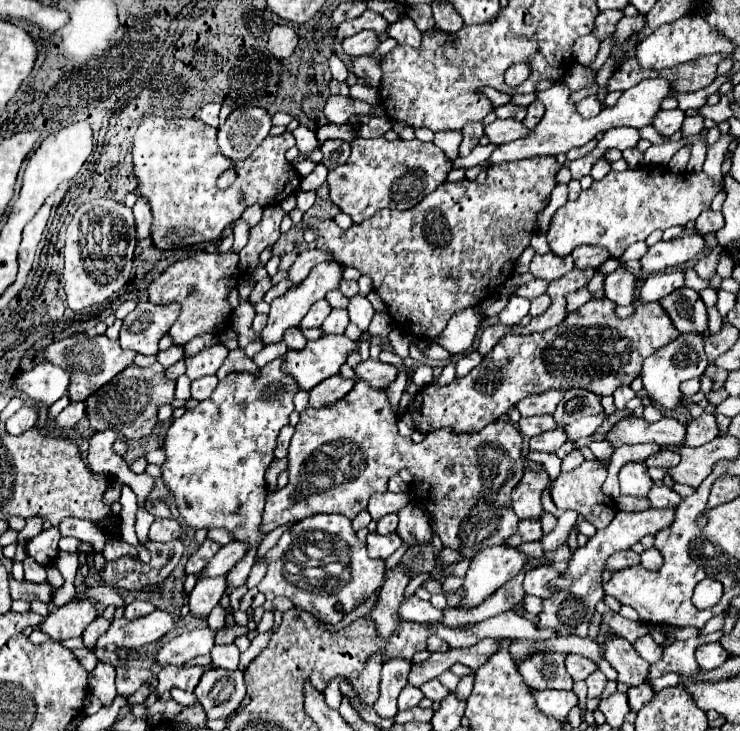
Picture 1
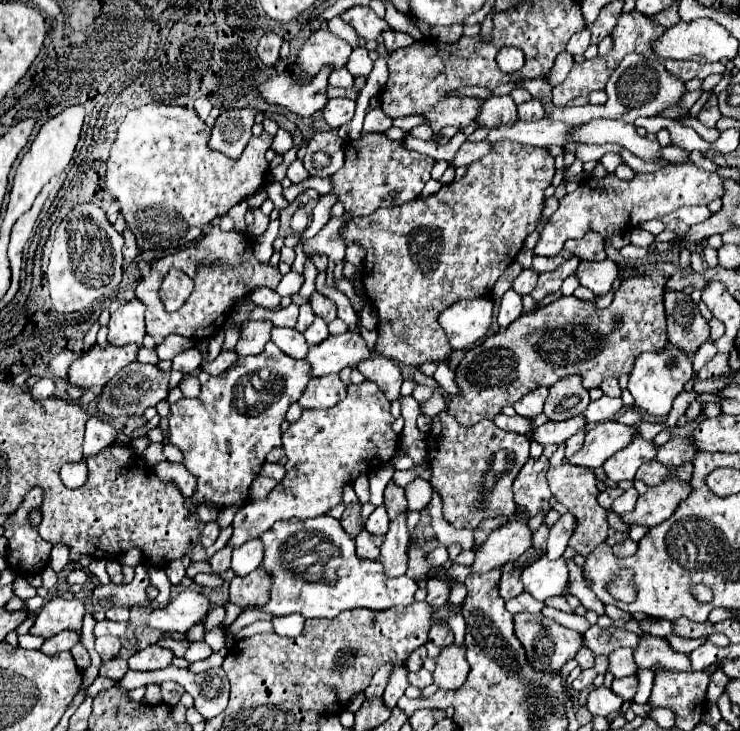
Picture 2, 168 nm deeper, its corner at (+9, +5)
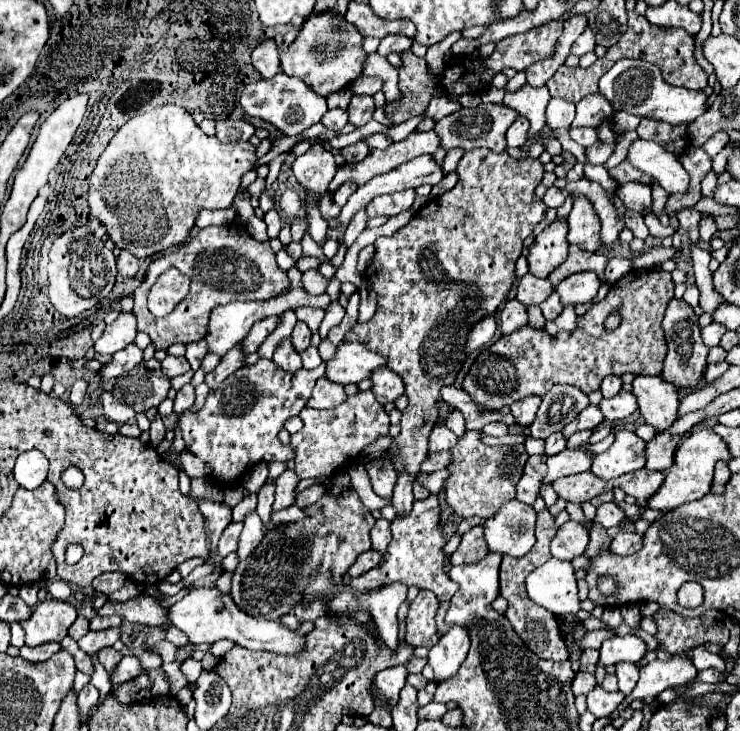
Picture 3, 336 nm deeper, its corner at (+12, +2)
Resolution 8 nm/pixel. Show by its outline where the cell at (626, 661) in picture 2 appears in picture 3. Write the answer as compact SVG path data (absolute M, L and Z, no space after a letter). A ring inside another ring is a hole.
M620 662L616 664L616 676L618 676L618 688L620 692L624 692L626 696L634 690L638 678L640 678L640 670L636 664L628 664L628 662Z

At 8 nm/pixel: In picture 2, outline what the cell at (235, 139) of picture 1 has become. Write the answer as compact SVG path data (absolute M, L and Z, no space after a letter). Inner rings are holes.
M247 107L247 109L225 109L213 129L211 129L211 139L209 147L221 151L229 159L239 159L243 153L243 147L247 145L251 137L251 127L255 121L257 111Z

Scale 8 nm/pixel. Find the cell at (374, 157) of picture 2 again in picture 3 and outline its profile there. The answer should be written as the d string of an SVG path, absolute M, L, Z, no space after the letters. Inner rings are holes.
M414 190L376 196L366 206L366 212L368 212L370 218L374 218L374 216L396 216L396 214L400 214L404 210L410 210L410 206L414 204L414 198L416 198Z

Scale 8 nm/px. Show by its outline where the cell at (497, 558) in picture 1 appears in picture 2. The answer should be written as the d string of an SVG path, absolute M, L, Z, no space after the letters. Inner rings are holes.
M517 515L497 531L489 535L485 543L475 549L475 561L471 565L473 573L487 573L495 567L517 561L531 547L531 531L527 523L517 521Z

